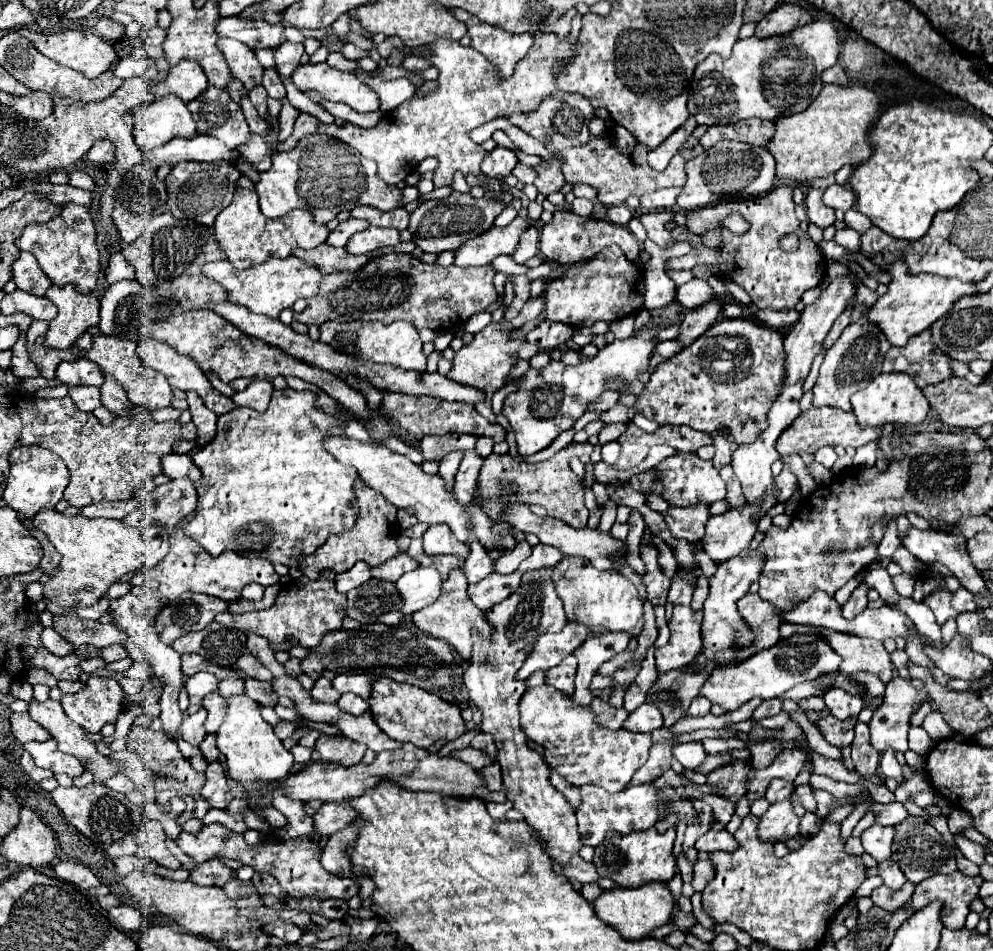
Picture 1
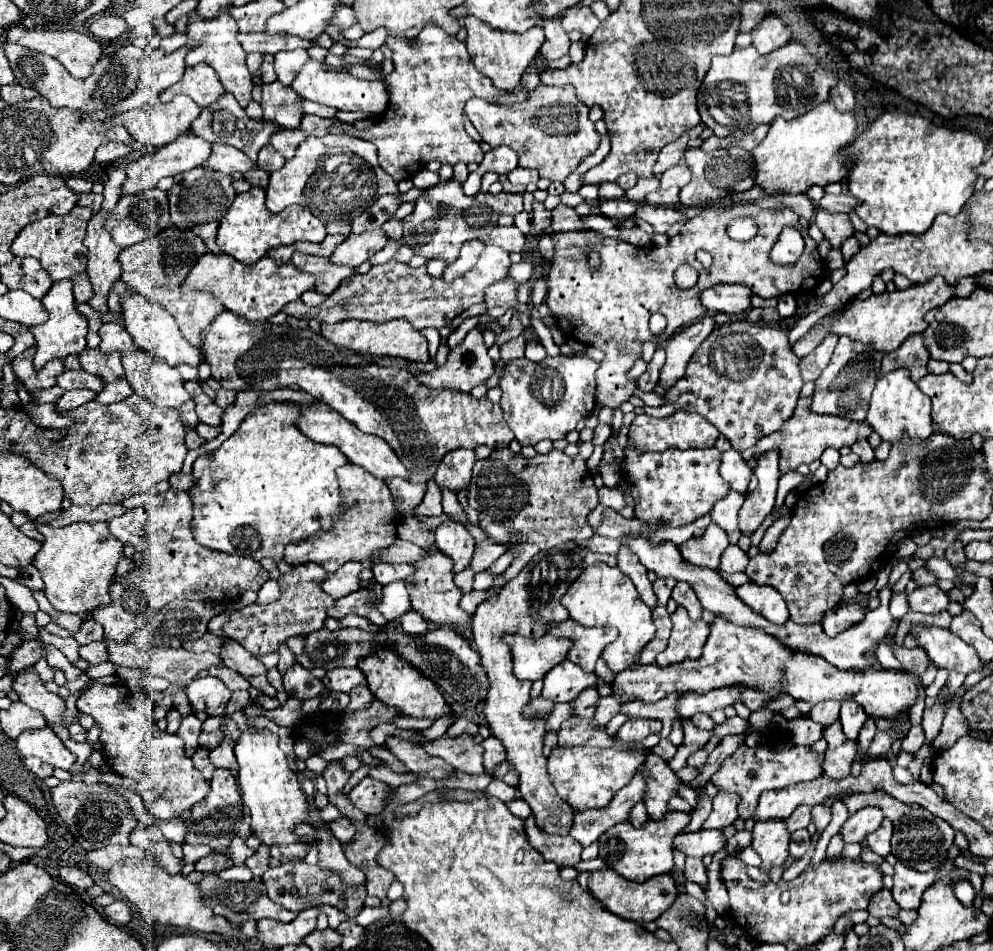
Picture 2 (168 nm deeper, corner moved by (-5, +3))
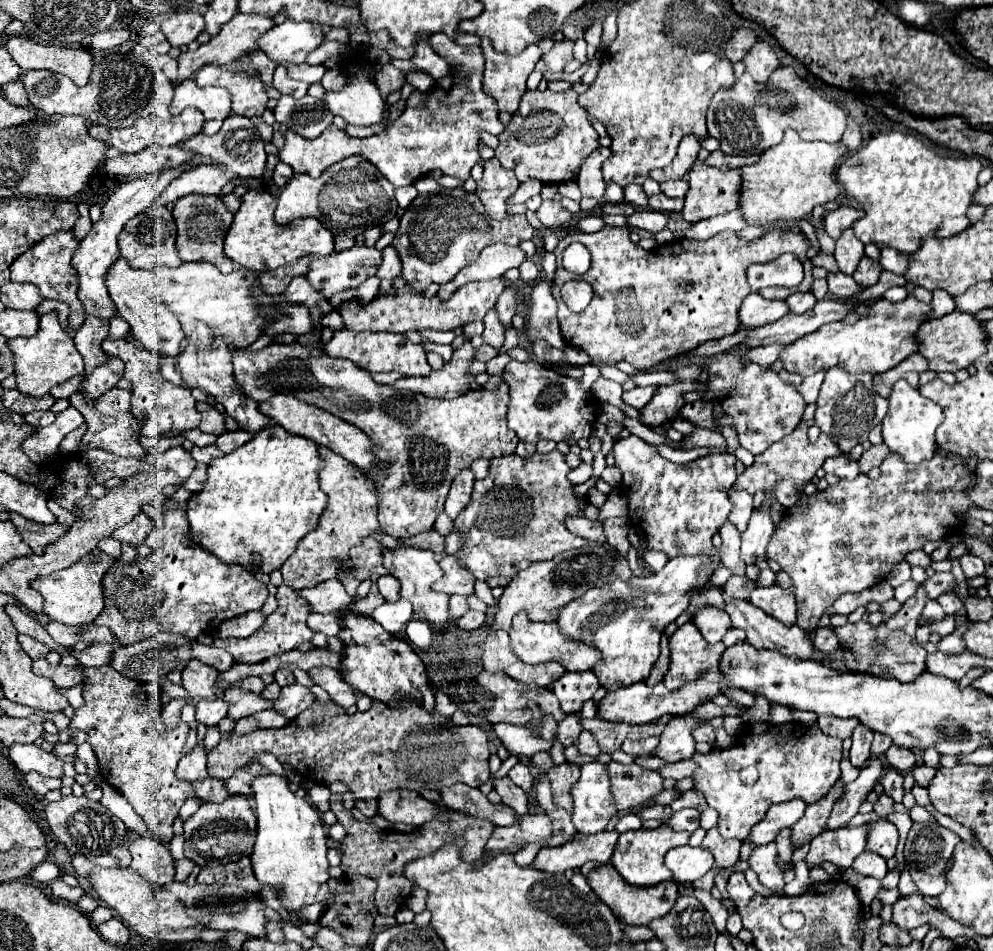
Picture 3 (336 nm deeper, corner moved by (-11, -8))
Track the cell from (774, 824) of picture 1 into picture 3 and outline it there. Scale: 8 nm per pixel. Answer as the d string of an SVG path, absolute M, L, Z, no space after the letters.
M773 842L763 848L755 848L749 856L749 868L757 874L759 882L765 888L769 888L773 894L781 894L785 882L781 868L775 864L775 856L777 856L777 846Z

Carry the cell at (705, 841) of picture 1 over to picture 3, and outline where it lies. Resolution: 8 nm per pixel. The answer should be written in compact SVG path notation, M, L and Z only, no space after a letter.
M679 846L679 848L673 848L671 852L667 852L665 864L673 872L675 880L693 882L711 870L713 860L711 860L711 852L703 850L701 846L697 846L697 848Z

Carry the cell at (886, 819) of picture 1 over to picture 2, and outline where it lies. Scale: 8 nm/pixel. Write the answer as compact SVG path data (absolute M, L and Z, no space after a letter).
M863 807L843 823L841 835L845 843L861 843L871 831L875 831L881 825L883 819L885 815L879 807Z

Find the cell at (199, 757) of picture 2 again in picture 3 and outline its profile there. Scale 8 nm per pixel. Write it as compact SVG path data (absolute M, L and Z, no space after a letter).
M207 778L207 780L199 782L199 784L193 784L193 788L195 788L195 796L201 798L203 802L217 802L217 804L221 804L229 796L225 784L219 782L219 780L209 780Z

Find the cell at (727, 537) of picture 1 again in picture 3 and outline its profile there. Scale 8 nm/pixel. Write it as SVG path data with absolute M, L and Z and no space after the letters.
M719 550L713 554L713 564L707 568L701 568L703 556L681 556L673 558L665 564L665 568L653 576L637 578L633 576L629 582L615 580L613 584L605 584L601 588L591 588L579 598L575 598L567 608L563 608L557 624L561 634L567 640L579 640L583 644L593 646L601 652L601 662L593 666L593 674L599 678L599 684L605 690L617 690L621 686L631 686L635 682L645 682L651 674L653 664L659 658L659 642L665 626L669 626L681 612L689 606L689 592L699 588L709 574L713 574L717 562L719 562Z

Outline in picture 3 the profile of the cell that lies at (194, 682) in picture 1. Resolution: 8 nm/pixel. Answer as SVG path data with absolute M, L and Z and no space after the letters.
M217 698L217 700L201 700L197 706L197 722L205 726L217 726L221 718L227 714L227 702Z

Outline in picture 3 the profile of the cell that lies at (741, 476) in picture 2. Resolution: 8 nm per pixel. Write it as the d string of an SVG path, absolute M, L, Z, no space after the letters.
M734 490L730 493L729 499L733 504L733 510L729 514L729 522L735 524L735 528L739 532L743 532L747 528L751 512L753 512L753 506L751 506L753 498L745 490Z

